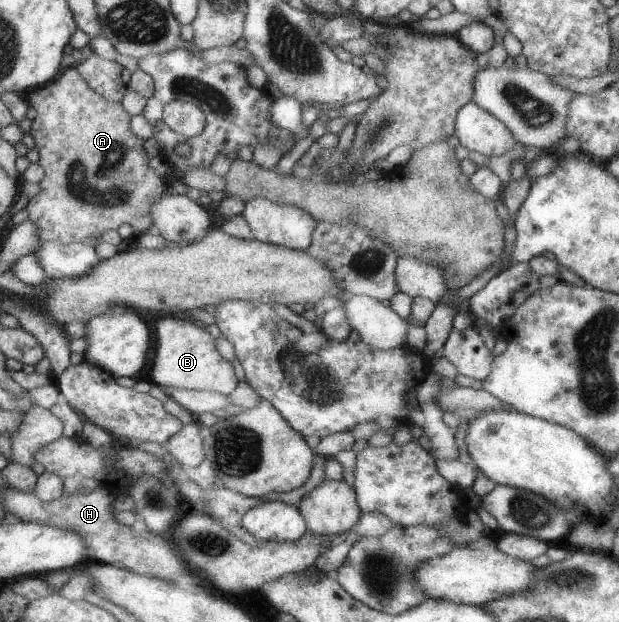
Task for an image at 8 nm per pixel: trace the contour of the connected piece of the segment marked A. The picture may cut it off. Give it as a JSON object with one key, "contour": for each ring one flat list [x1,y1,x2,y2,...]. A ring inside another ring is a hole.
{"contour":[[75,66,61,68,51,82,29,90,23,97,36,112,31,121,30,135,37,148,37,162,44,172,38,182,39,192,29,197,25,204,27,221,35,224,40,240,62,245,87,243,91,246,96,244,96,237,101,233,116,230,123,222,132,226,135,235,152,229,149,206,157,202,167,188,163,177,147,166,149,158,143,150,144,140,131,132,131,117,121,108,121,103,107,102,103,96,95,94]]}

